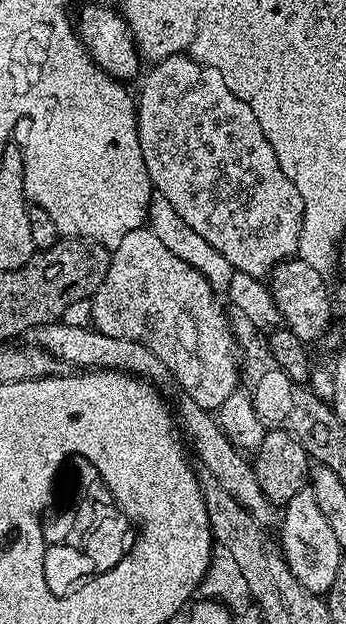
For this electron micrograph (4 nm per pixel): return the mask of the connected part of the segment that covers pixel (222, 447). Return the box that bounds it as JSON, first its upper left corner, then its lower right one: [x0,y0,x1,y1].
[31,322,271,513]

